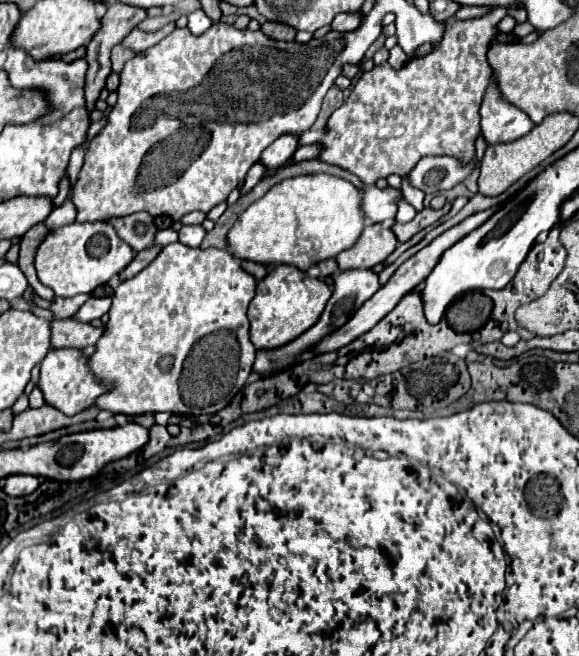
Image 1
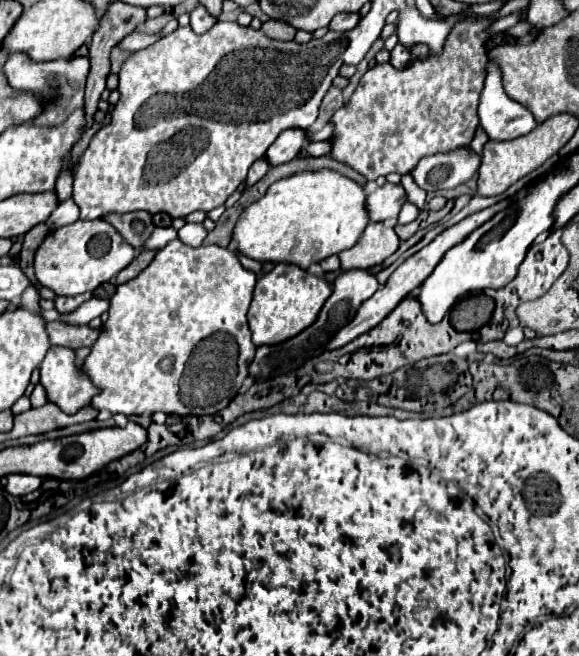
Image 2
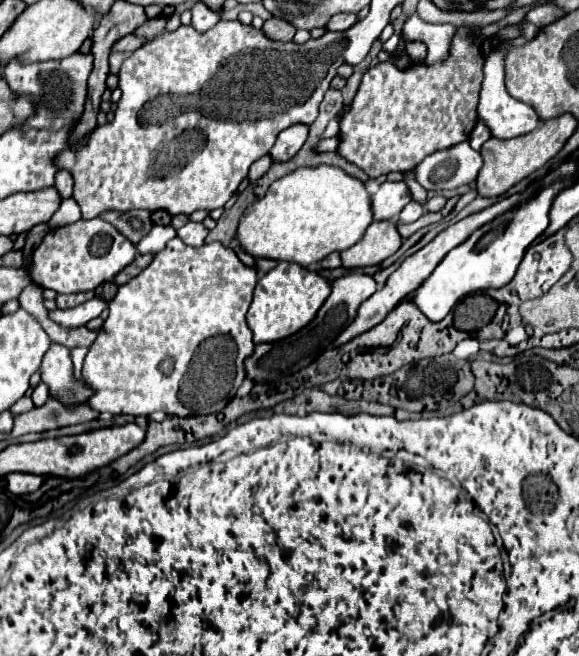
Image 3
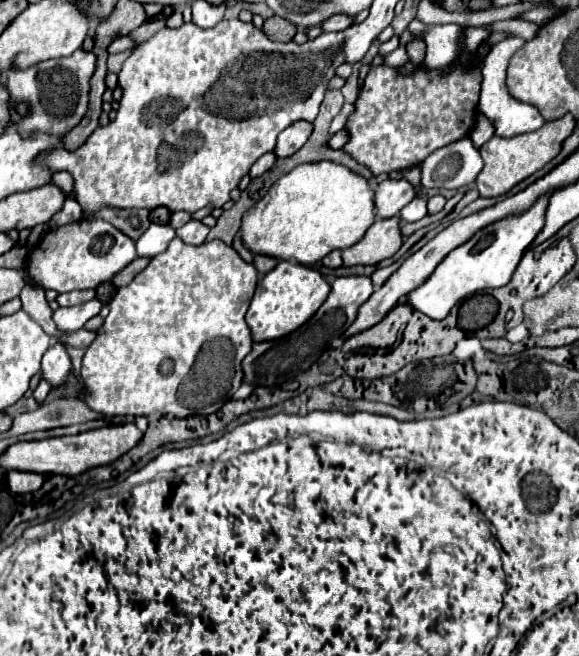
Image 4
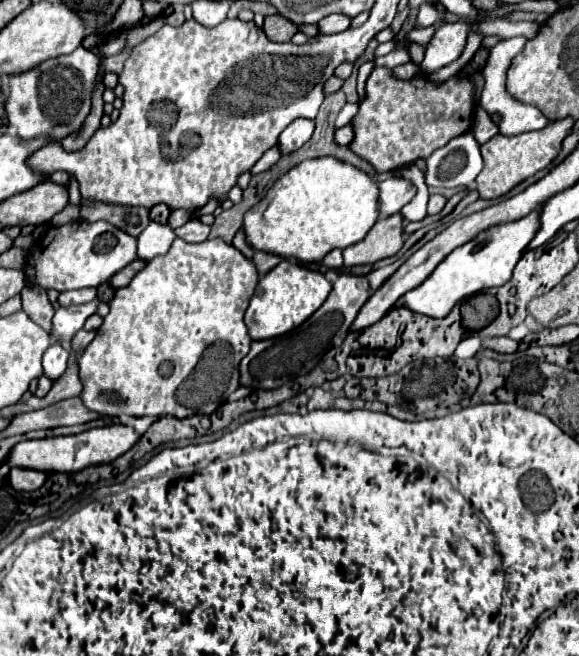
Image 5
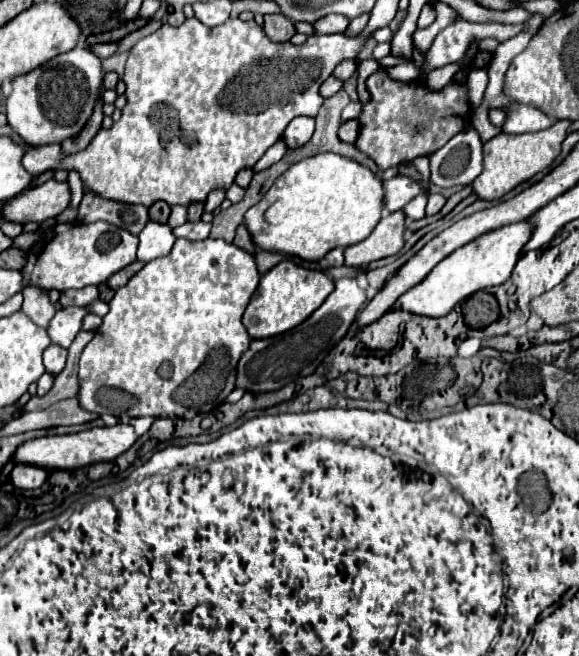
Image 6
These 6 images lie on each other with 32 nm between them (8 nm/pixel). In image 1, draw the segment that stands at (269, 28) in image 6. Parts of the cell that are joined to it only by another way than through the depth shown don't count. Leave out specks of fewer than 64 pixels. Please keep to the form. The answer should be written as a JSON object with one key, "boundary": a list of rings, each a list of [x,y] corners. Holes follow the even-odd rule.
{"boundary":[[[280,22],[262,24],[262,32],[272,40],[294,40],[296,36],[294,28],[288,28],[288,24],[280,24]]]}

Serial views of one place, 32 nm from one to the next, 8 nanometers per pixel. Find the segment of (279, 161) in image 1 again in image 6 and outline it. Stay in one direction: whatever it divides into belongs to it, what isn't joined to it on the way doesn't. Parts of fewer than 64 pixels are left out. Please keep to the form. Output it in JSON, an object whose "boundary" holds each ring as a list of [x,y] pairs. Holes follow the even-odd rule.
{"boundary":[[[300,116],[300,118],[292,120],[292,124],[288,124],[282,138],[286,140],[288,148],[298,148],[308,140],[308,132],[312,132],[312,130],[314,130],[314,118]]]}

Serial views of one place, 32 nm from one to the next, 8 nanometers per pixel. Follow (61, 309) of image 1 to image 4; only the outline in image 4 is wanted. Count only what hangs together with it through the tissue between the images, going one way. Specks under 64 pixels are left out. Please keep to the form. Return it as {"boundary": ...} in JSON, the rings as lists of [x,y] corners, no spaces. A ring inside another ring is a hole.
{"boundary":[[[88,290],[88,292],[66,292],[66,294],[58,296],[58,304],[60,306],[76,306],[76,304],[84,304],[84,302],[92,300],[94,296],[96,296],[94,290]]]}

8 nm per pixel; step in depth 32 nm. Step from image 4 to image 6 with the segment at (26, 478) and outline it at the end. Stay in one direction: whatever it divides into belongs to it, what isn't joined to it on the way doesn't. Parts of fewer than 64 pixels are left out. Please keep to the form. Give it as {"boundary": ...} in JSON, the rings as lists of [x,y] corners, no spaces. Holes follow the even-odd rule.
{"boundary":[[[16,464],[10,472],[10,482],[16,488],[24,488],[24,490],[34,490],[40,488],[46,480],[48,472],[46,468],[40,466],[32,466],[32,464]]]}

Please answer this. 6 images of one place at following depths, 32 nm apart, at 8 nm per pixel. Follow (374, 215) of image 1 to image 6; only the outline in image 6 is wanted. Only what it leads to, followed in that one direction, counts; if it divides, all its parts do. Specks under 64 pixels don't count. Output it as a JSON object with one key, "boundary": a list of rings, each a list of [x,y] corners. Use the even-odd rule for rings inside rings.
{"boundary":[[[398,174],[392,180],[384,182],[384,192],[386,192],[384,194],[386,210],[396,212],[396,210],[402,210],[412,198],[416,198],[420,194],[420,186],[410,176]]]}

